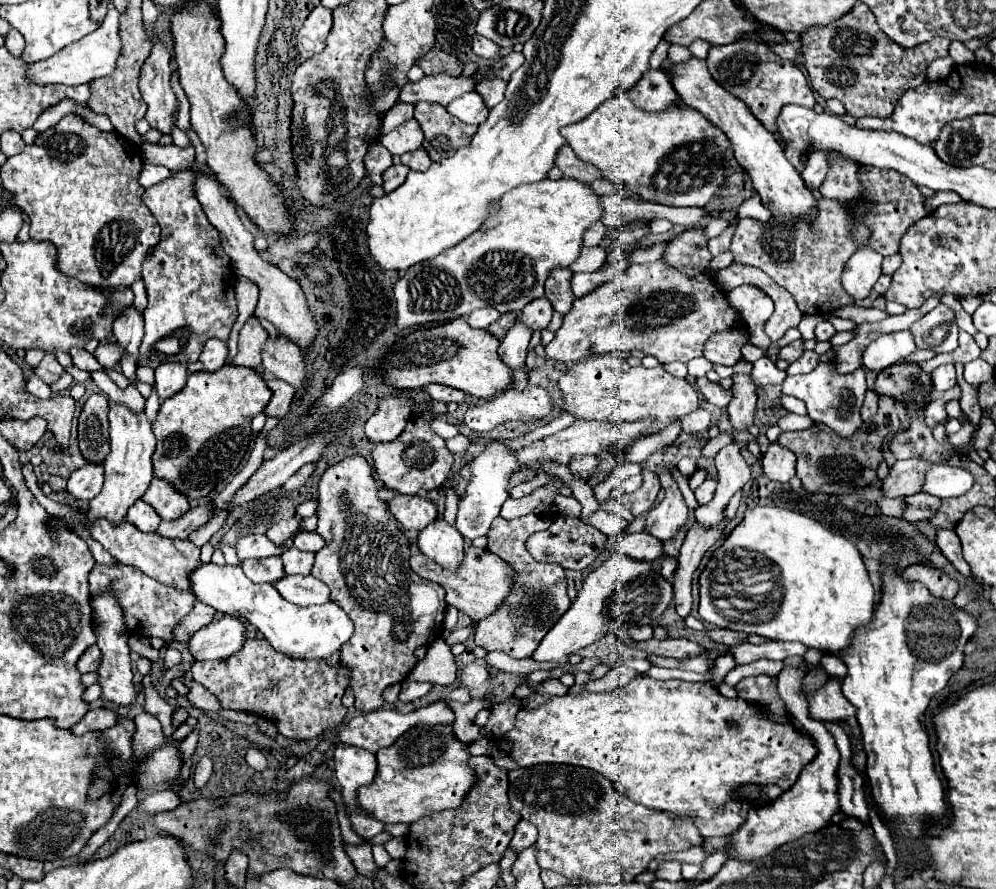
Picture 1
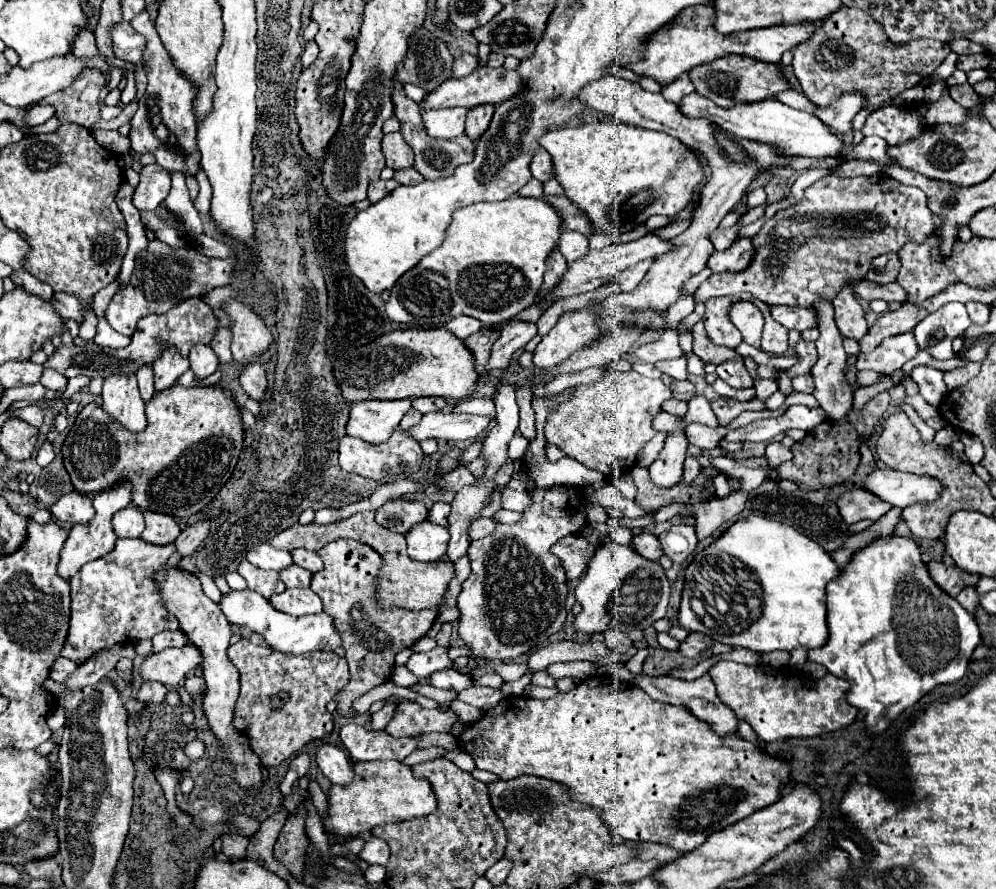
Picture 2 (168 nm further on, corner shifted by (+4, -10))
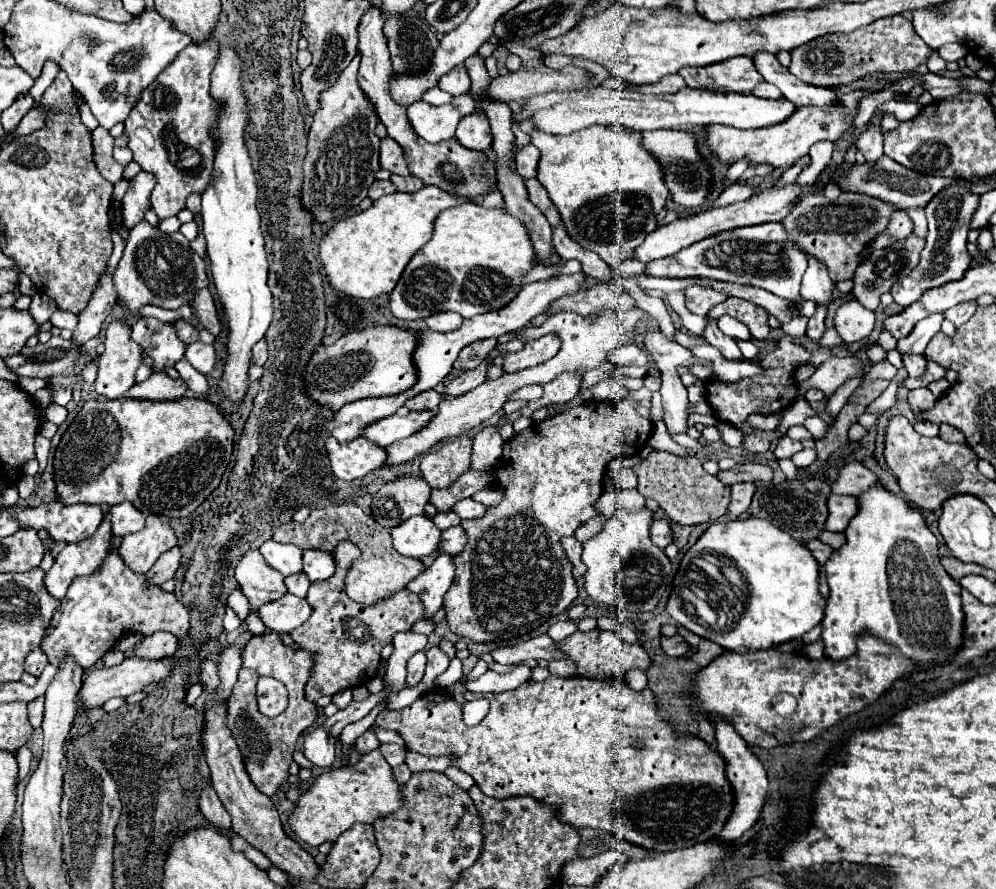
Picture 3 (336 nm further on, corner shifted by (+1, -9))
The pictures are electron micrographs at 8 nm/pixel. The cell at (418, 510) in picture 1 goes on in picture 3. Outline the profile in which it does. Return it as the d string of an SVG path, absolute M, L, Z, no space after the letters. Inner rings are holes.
M397 477L385 483L371 503L371 517L385 529L393 529L409 517L421 515L429 503L431 487L423 479Z

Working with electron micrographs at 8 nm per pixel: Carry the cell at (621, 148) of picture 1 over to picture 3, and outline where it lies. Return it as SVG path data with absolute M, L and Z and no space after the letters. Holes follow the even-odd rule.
M599 125L569 135L549 135L533 131L531 143L541 151L537 179L547 189L551 201L555 201L569 237L577 241L583 249L601 255L615 269L623 261L631 259L631 253L645 241L647 233L657 229L657 225L651 223L655 223L657 213L665 207L669 199L669 189L665 185L665 175L661 171L659 159L643 147L643 135L635 129L613 129L607 125Z

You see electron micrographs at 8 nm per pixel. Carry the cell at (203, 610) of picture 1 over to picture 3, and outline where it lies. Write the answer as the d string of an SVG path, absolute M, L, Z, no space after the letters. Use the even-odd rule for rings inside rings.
M159 631L159 633L145 637L133 649L133 655L143 657L143 659L161 659L161 657L169 657L171 653L175 653L177 647L179 647L179 639L175 635Z

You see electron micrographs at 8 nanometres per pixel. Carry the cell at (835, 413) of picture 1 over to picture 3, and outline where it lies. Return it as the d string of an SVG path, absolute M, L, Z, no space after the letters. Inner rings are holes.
M811 259L801 283L801 297L813 301L815 305L829 305L833 301L833 281L827 275L827 267Z

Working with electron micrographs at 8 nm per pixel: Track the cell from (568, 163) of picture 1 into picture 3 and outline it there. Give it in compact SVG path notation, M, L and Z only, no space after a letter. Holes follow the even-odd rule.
M535 145L523 147L523 151L517 155L517 173L523 179L537 177L537 165L539 165L539 149Z

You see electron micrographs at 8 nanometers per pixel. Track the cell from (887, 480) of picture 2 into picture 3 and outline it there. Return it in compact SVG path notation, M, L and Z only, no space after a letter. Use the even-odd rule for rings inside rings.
M855 461L855 463L847 463L837 481L833 483L833 493L837 495L861 495L867 493L867 489L871 489L871 485L879 483L879 477L867 469L863 463Z

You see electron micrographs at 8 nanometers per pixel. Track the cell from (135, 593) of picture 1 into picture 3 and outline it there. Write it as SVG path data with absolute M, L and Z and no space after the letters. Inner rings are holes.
M115 547L107 553L99 569L91 575L73 579L65 601L61 601L61 607L55 611L55 617L43 637L41 649L53 665L61 665L61 661L71 655L79 667L91 669L123 635L131 631L143 635L169 631L181 641L189 631L189 613L185 605L179 603L175 593L163 591L161 585L149 583L145 573L129 569Z

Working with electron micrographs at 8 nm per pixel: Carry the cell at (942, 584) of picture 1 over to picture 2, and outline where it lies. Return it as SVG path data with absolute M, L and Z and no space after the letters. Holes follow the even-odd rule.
M938 560L928 562L928 570L930 570L930 576L934 578L934 582L954 598L960 594L962 588L976 586L980 580L978 574L966 574L966 570L960 570L958 566L950 566L950 564L938 562Z

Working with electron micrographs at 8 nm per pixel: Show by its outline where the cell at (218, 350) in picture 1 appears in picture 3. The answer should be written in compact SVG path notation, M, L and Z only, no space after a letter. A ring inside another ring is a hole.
M197 341L193 345L187 345L185 357L203 375L211 373L211 369L215 367L215 349L213 349L213 345L205 345L201 341Z

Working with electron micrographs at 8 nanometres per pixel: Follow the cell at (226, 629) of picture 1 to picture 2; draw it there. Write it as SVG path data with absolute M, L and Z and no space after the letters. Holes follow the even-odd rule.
M192 644L168 648L158 654L150 654L138 668L134 668L134 676L138 676L142 682L160 682L166 688L176 688L184 676L198 668L200 660L202 656Z

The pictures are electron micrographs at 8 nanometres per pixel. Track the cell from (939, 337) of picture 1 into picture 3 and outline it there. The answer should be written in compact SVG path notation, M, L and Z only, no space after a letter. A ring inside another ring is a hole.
M975 301L959 303L959 305L955 305L955 307L947 309L947 311L943 311L943 317L945 317L947 321L951 321L955 327L959 327L959 325L967 323L967 321L973 317L975 309L977 309L977 303L975 303Z

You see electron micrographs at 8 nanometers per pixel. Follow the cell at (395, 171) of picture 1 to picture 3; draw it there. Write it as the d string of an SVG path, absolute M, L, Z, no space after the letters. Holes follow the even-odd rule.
M375 181L371 185L371 189L369 189L369 197L375 201L375 199L379 199L379 197L383 197L387 193L395 193L395 191L397 189L395 189L395 185L391 181Z

